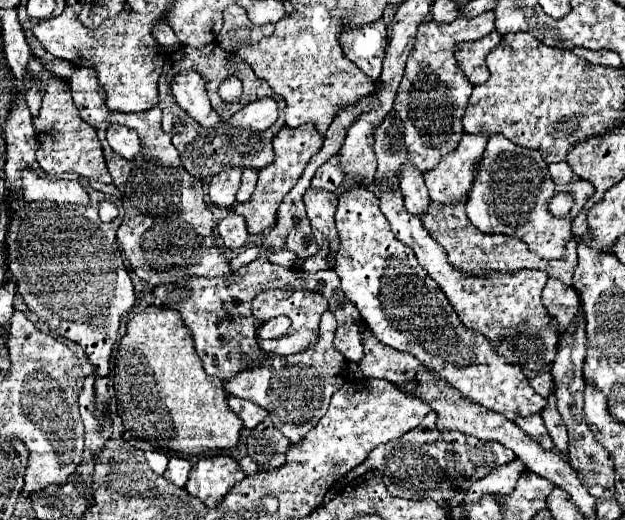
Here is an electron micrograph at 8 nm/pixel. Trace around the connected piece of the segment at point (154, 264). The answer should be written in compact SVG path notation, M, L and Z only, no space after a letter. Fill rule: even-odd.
M77 68L77 72L69 78L69 86L81 118L97 128L109 174L113 184L121 190L121 206L125 214L117 228L117 240L135 276L151 286L159 286L179 284L185 276L229 274L231 264L225 250L217 246L217 238L213 234L215 220L205 204L203 184L181 166L179 152L171 144L171 134L161 130L161 108L155 106L137 114L117 114L107 110L103 88L99 88L95 70L91 68ZM113 122L125 124L139 134L143 144L143 156L139 156L139 160L123 160L109 148L105 130Z

